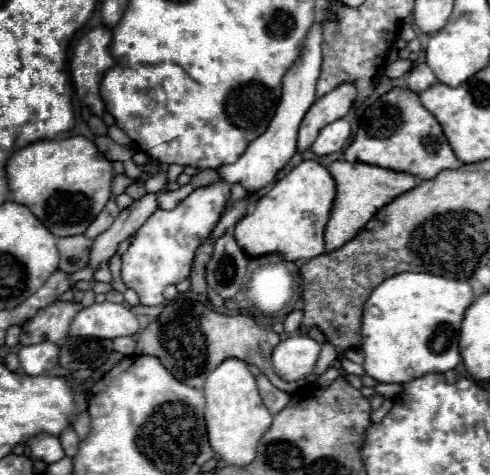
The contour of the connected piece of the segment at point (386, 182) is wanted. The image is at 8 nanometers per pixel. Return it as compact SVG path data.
M340 160L340 162L332 162L328 170L336 180L336 200L324 232L326 252L332 252L342 244L346 244L348 240L352 240L382 206L386 206L396 196L412 190L418 184L418 178L410 176L408 172L394 172L390 168L378 168L364 162Z

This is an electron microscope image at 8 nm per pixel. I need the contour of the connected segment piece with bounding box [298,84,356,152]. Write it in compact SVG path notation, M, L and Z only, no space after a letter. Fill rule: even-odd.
M342 84L336 90L332 90L330 94L318 98L310 110L306 112L300 130L298 130L298 152L304 152L312 146L312 142L316 140L318 132L348 114L348 110L352 108L352 102L356 98L356 88L354 84Z

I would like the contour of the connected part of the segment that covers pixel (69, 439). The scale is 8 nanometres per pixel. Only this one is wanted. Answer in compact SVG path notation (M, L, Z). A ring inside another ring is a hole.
M70 426L70 430L64 430L64 432L62 432L60 442L62 442L62 448L64 448L66 456L68 456L68 458L74 458L76 452L78 452L78 442L80 442L80 440L78 440L78 436L76 436L76 432L74 432L72 426Z

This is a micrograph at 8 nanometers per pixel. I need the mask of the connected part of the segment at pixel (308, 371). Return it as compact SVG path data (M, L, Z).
M296 334L282 340L272 352L274 372L286 382L298 382L298 380L316 382L312 370L318 360L320 348L322 346L316 340L304 334Z

